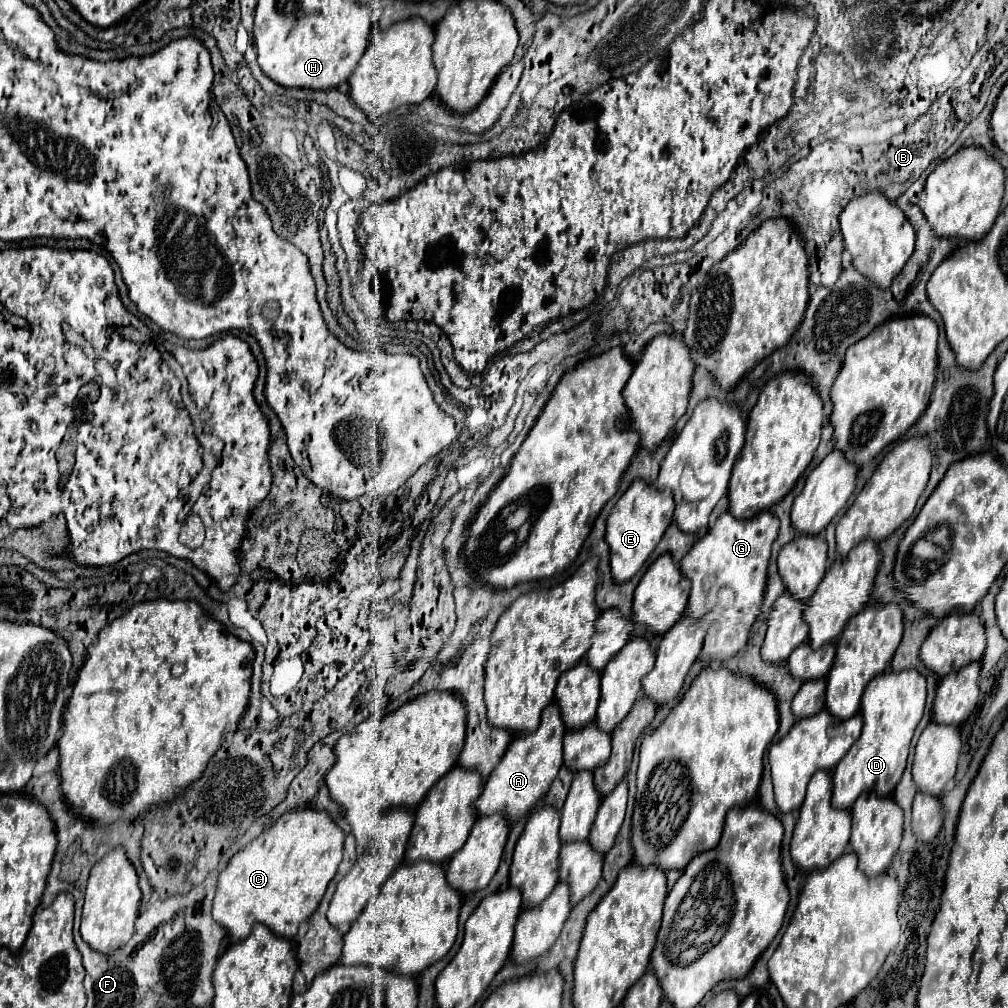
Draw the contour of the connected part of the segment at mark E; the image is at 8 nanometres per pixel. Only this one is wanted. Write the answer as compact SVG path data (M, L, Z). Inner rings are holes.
M636 479L616 501L606 521L606 543L610 547L610 567L616 583L626 583L640 571L640 567L646 563L650 553L660 543L664 531L672 523L672 513L672 493L660 493L656 487L644 483L642 479Z

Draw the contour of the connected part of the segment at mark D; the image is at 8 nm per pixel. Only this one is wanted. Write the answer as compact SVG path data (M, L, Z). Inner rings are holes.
M914 669L900 673L882 673L874 677L862 695L862 735L856 745L842 757L832 775L832 805L836 809L850 809L856 797L864 789L878 787L880 795L890 795L898 785L906 759L910 741L918 721L922 719L926 703L926 681Z

